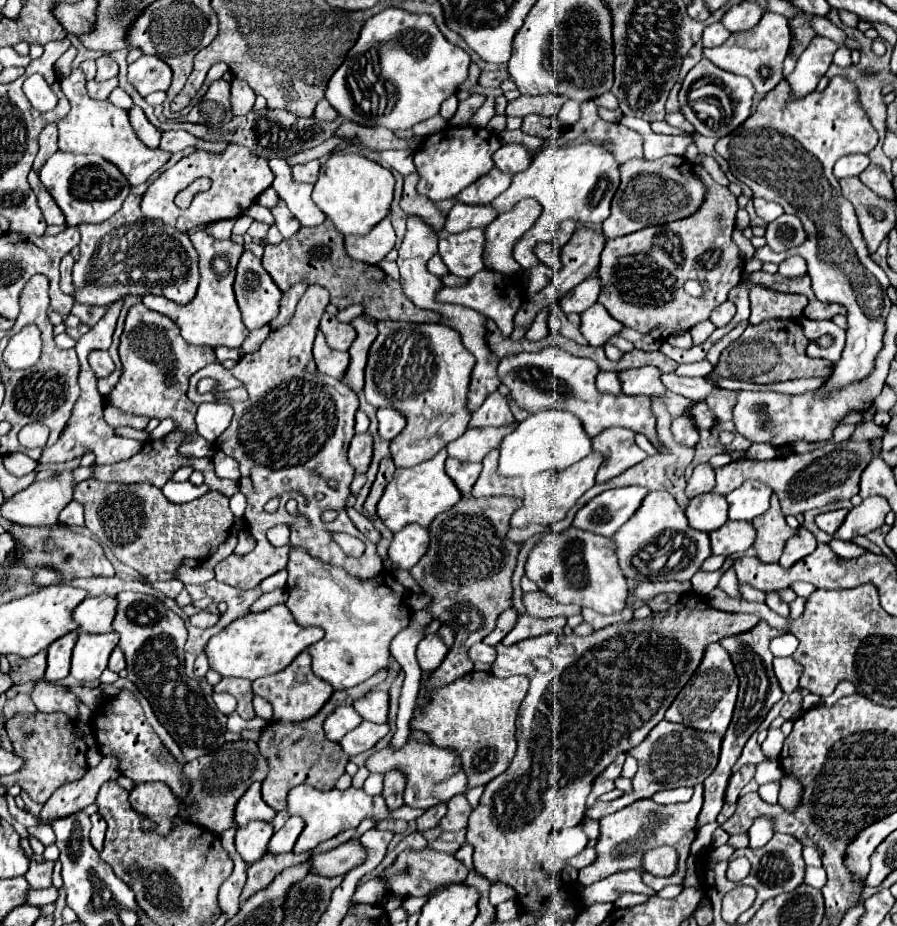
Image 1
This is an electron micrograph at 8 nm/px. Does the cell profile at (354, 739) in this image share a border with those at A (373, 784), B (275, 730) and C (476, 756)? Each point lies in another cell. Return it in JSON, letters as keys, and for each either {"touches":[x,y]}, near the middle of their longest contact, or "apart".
{"A":"apart","B":{"touches":[343,750]},"C":"apart"}

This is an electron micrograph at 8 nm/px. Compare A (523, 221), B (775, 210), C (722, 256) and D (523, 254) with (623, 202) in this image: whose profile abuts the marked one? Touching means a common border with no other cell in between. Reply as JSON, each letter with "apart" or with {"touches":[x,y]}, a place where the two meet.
{"A":"apart","B":"apart","C":{"touches":[672,220]},"D":{"touches":[615,193]}}

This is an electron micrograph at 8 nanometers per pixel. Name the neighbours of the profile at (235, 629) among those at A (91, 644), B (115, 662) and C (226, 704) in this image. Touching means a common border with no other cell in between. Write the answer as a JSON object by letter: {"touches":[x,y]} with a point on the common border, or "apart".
{"A":"apart","B":"apart","C":"apart"}

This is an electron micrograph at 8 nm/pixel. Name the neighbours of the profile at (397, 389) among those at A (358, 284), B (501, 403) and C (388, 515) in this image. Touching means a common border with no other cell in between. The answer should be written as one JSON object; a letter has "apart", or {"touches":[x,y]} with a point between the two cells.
{"A":{"touches":[406,321]},"B":{"touches":[469,419]},"C":{"touches":[421,462]}}

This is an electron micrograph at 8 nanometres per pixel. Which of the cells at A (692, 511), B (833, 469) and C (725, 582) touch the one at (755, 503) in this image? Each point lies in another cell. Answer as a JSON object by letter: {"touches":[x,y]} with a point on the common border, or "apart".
{"A":{"touches":[728,507]},"B":{"touches":[752,479]},"C":"apart"}

